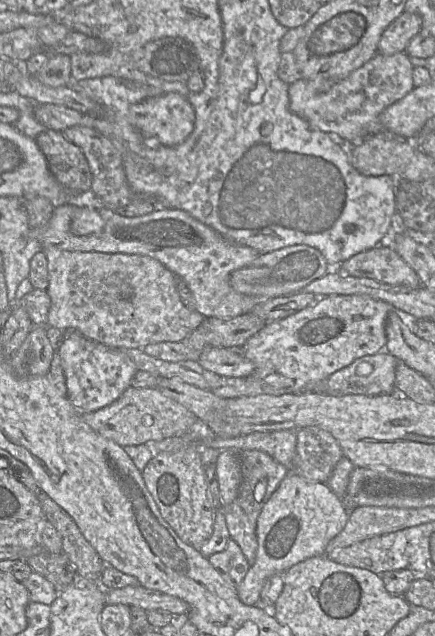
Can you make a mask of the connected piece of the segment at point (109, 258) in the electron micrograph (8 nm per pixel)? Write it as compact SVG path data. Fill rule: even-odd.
M42 247L47 258L47 294L51 305L47 327L78 331L112 349L141 349L160 342L181 342L201 323L197 311L185 311L177 290L177 276L144 255L66 251Z

